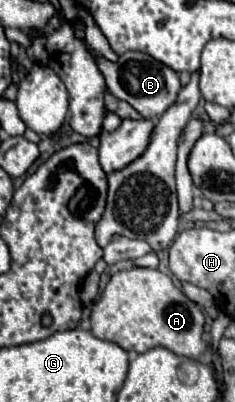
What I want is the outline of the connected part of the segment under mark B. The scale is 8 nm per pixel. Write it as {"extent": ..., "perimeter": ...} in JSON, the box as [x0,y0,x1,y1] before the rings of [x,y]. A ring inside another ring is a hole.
{"extent":[95,51,181,119],"perimeter":[[[127,51],[119,57],[117,63],[111,63],[111,61],[103,59],[101,55],[97,55],[95,59],[99,63],[99,69],[101,69],[101,73],[107,81],[111,95],[121,99],[121,101],[127,101],[129,105],[133,105],[145,119],[161,117],[175,103],[177,93],[181,89],[179,77],[173,69],[159,63],[151,55],[141,53],[141,51]]]}

